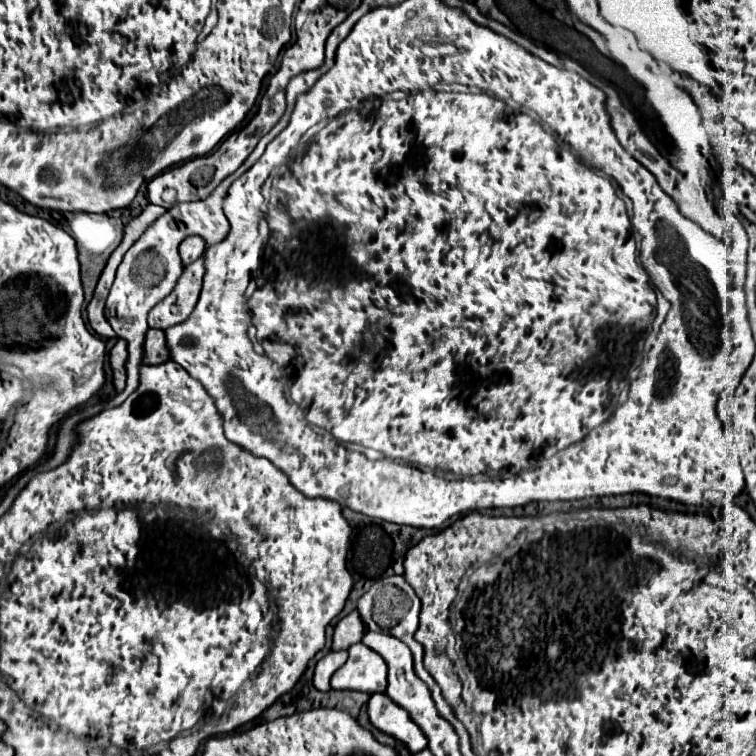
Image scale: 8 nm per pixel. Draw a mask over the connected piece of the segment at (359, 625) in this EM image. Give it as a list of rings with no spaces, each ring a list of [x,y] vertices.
[[[352,611],[350,615],[342,617],[338,621],[338,625],[334,627],[334,641],[332,641],[332,649],[340,651],[340,649],[348,649],[350,645],[358,643],[364,635],[364,623],[360,619],[360,615],[356,611]]]

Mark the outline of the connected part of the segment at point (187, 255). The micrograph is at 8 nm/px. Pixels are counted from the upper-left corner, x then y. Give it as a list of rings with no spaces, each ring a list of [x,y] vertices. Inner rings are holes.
[[[186,237],[182,243],[180,243],[180,247],[178,247],[178,251],[180,251],[180,257],[182,257],[182,261],[184,261],[184,267],[186,265],[190,265],[192,261],[196,261],[200,255],[202,255],[202,251],[204,251],[204,239],[200,239],[200,237]]]

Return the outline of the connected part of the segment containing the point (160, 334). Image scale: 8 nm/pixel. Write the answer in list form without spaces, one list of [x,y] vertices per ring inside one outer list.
[[[148,329],[144,337],[144,355],[142,363],[144,365],[160,365],[168,357],[168,347],[164,345],[164,331],[160,329]]]

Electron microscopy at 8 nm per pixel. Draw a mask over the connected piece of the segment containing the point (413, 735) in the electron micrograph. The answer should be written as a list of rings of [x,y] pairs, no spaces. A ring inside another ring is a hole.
[[[374,693],[368,703],[368,717],[374,727],[378,727],[382,733],[388,733],[402,743],[408,745],[412,753],[418,753],[426,749],[428,737],[424,731],[412,721],[406,709],[396,705],[388,695]]]

